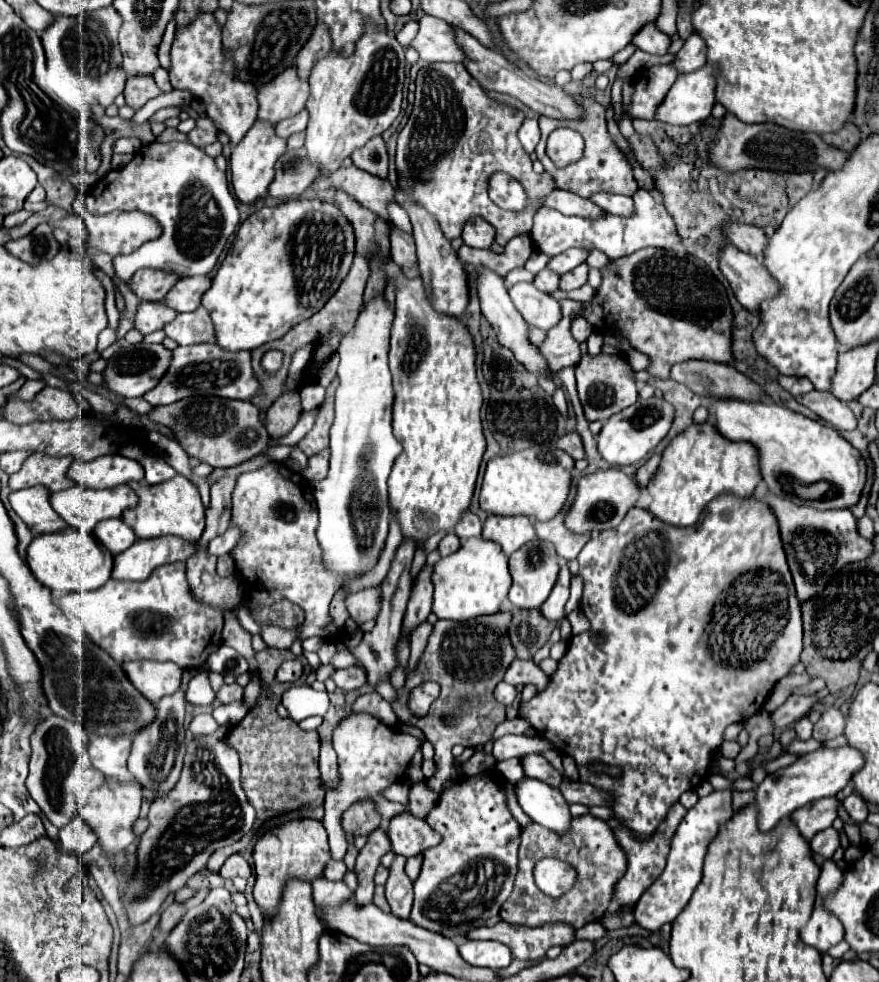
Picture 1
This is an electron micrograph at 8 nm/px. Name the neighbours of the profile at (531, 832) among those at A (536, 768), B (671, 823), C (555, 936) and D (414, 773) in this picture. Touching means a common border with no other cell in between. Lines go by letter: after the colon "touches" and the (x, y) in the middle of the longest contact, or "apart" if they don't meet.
A: apart
B: touches (626, 865)
C: touches (537, 926)
D: apart

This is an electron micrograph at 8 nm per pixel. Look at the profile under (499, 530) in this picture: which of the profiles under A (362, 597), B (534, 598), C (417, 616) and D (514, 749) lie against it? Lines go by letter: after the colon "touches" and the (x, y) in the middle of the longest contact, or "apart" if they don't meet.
A: apart
B: touches (522, 545)
C: apart
D: apart

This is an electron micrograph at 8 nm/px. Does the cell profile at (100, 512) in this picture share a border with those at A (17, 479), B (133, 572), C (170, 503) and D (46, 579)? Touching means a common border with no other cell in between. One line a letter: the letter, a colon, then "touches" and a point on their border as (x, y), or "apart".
A: touches (62, 489)
B: apart
C: touches (135, 495)
D: touches (75, 528)

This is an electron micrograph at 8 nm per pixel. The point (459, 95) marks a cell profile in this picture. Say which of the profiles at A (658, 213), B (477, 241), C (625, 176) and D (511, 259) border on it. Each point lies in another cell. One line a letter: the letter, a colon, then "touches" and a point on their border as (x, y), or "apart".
A: touches (532, 222)
B: touches (485, 221)
C: touches (551, 177)
D: touches (514, 237)

